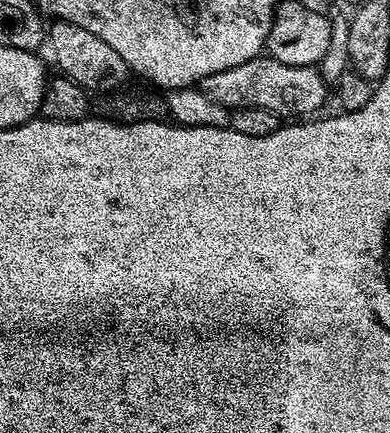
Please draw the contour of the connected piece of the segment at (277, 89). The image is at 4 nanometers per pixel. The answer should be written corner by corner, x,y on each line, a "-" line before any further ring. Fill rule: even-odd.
259,57
244,61
244,65
236,65
232,69
224,69
220,73
212,73
204,77
200,90
212,101
220,101
220,105
229,107
263,107
275,113
291,111
294,117
306,117
309,111
320,108
325,99
328,86
320,75
319,68
284,65
269,57

